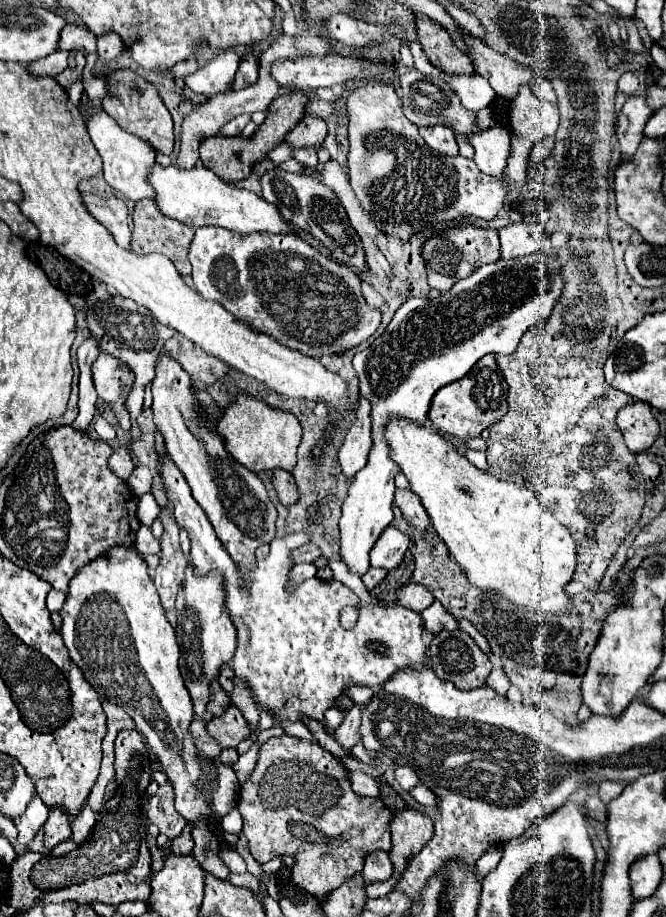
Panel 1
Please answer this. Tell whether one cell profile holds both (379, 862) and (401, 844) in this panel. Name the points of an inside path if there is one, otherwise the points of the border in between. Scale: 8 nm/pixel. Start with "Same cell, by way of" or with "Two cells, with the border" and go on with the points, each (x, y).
Two cells, with the border (367, 884), (378, 881), (385, 881), (387, 880), (387, 878), (390, 878), (392, 876), (393, 865), (390, 861), (389, 852)

